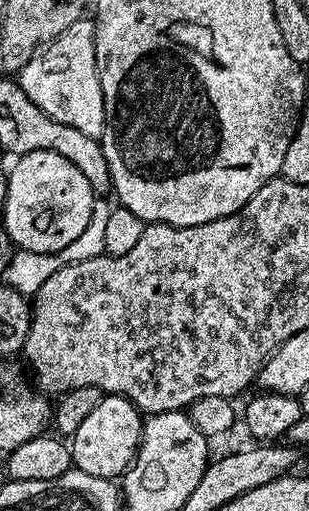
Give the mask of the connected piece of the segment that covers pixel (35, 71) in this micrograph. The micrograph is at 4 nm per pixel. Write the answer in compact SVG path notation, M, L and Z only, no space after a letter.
M83 16L73 22L59 38L46 43L24 68L16 75L18 87L52 120L68 124L84 132L84 136L101 139L106 127L104 112L104 92L100 59L96 56L94 43L94 24L89 17Z

